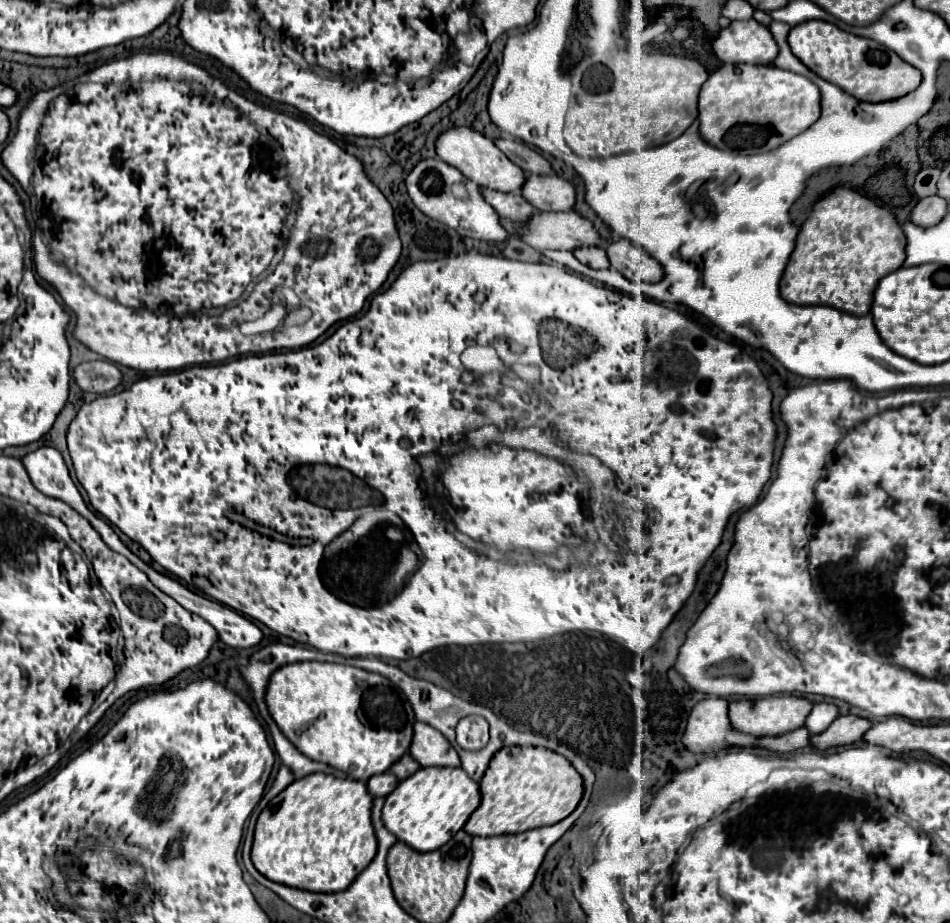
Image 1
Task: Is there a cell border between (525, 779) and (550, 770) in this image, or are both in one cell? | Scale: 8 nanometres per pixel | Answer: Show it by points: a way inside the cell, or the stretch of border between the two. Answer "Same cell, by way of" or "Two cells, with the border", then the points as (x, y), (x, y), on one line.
Same cell, by way of (546, 774)

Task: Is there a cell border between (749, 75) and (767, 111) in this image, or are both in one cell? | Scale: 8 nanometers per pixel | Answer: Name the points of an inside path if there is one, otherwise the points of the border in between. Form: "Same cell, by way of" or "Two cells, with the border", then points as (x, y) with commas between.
Same cell, by way of (764, 89)

